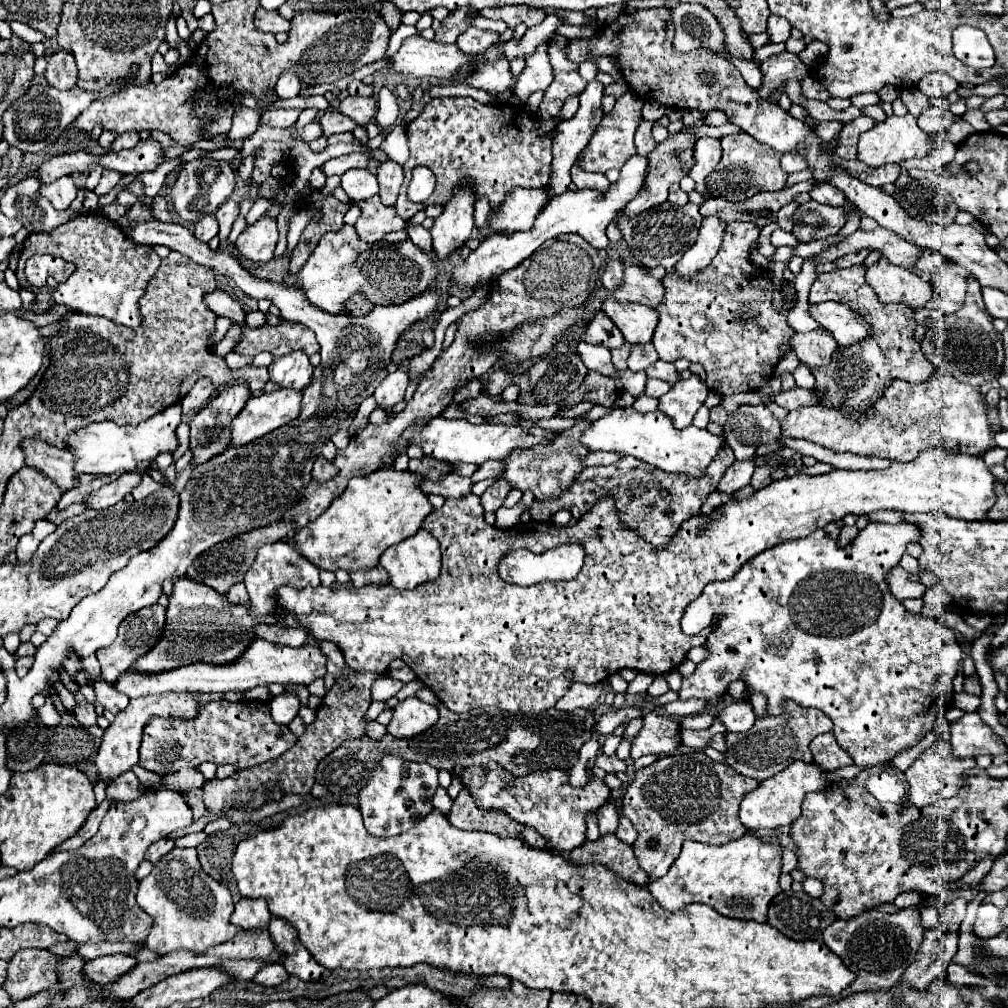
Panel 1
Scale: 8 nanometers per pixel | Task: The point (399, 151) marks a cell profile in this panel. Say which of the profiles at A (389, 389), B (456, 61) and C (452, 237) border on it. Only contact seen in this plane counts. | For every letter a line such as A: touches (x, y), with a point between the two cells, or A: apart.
A: apart
B: apart
C: apart

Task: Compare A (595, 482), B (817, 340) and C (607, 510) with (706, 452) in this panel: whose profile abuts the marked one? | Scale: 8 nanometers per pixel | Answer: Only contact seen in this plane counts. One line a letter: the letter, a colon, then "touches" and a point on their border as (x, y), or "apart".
A: touches (674, 472)
B: apart
C: apart

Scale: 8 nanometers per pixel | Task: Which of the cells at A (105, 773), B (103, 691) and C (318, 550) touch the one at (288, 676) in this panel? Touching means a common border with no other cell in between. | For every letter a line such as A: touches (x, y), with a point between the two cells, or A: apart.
A: touches (162, 693)
B: touches (120, 692)
C: apart

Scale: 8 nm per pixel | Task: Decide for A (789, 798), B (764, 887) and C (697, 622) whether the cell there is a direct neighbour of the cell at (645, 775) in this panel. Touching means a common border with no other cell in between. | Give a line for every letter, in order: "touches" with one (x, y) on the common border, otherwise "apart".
A: touches (739, 808)
B: touches (696, 841)
C: apart

